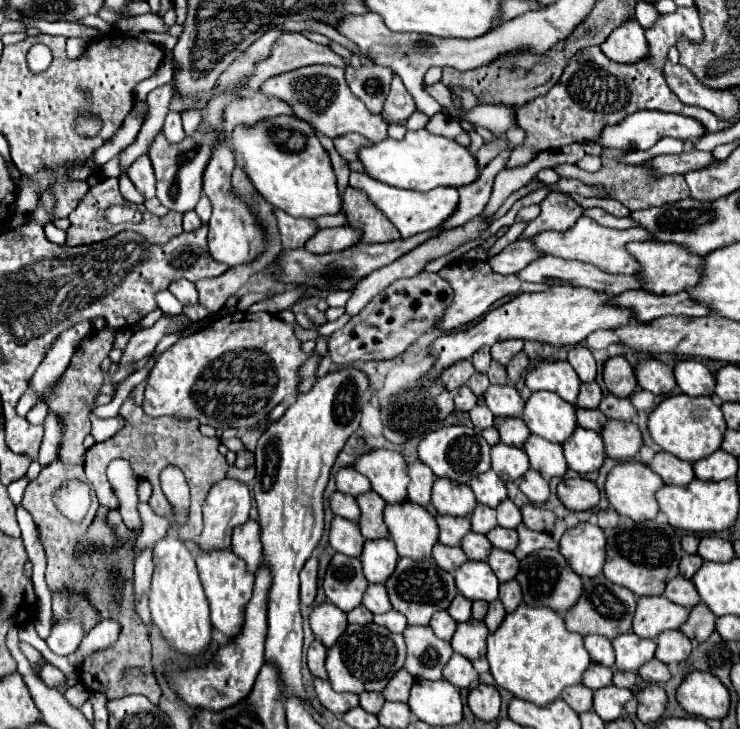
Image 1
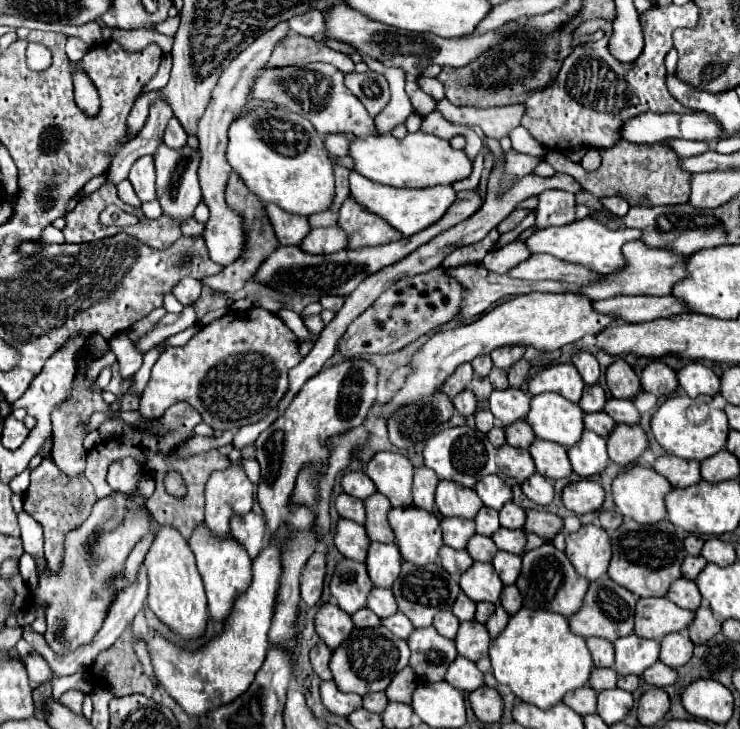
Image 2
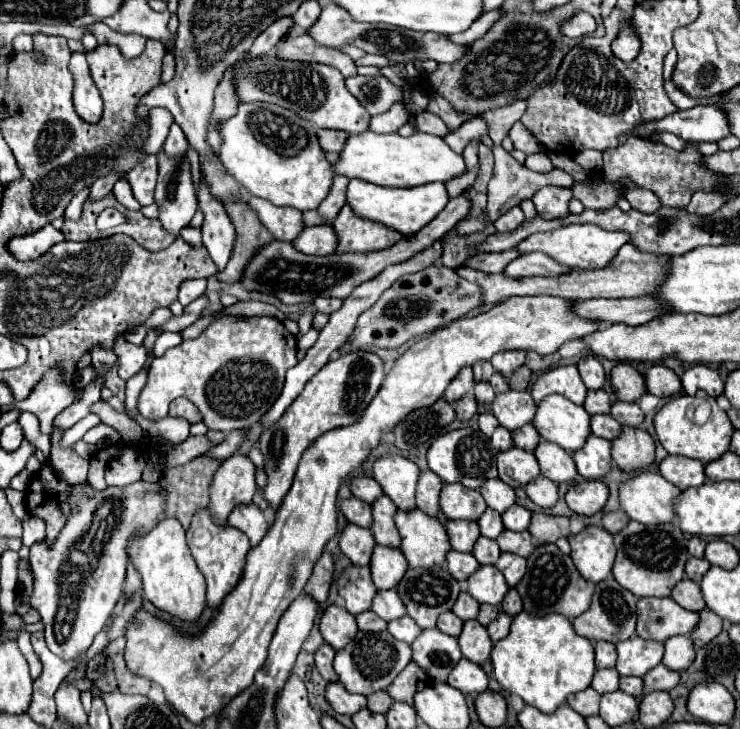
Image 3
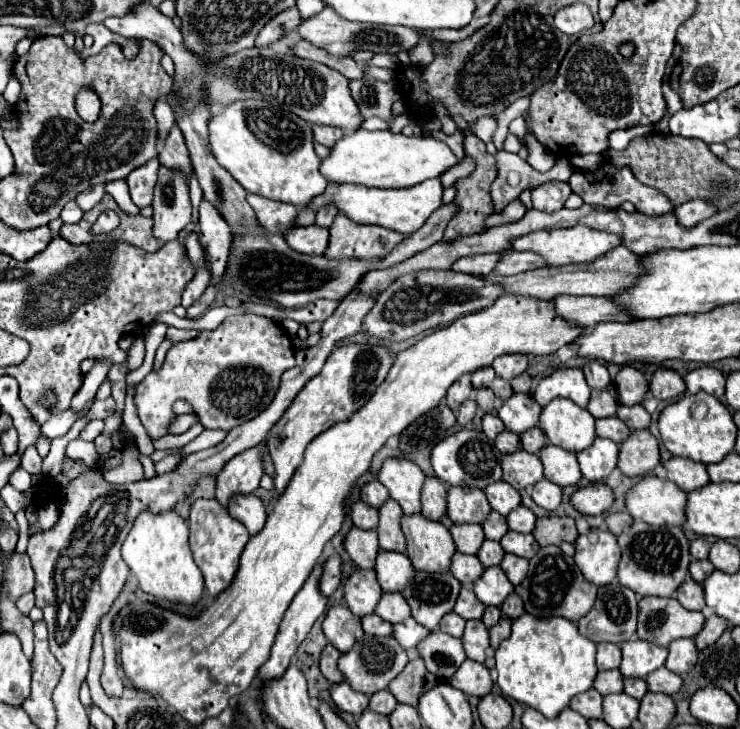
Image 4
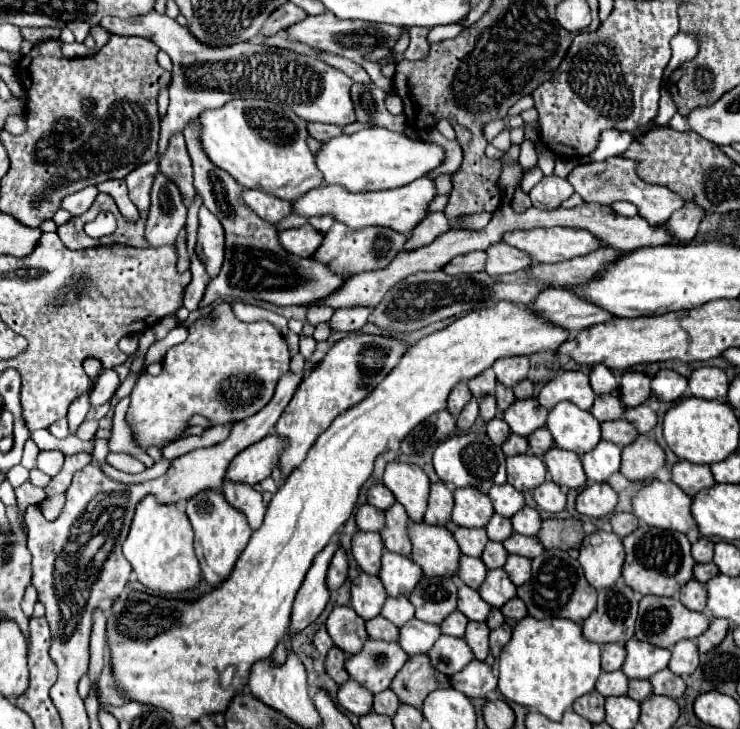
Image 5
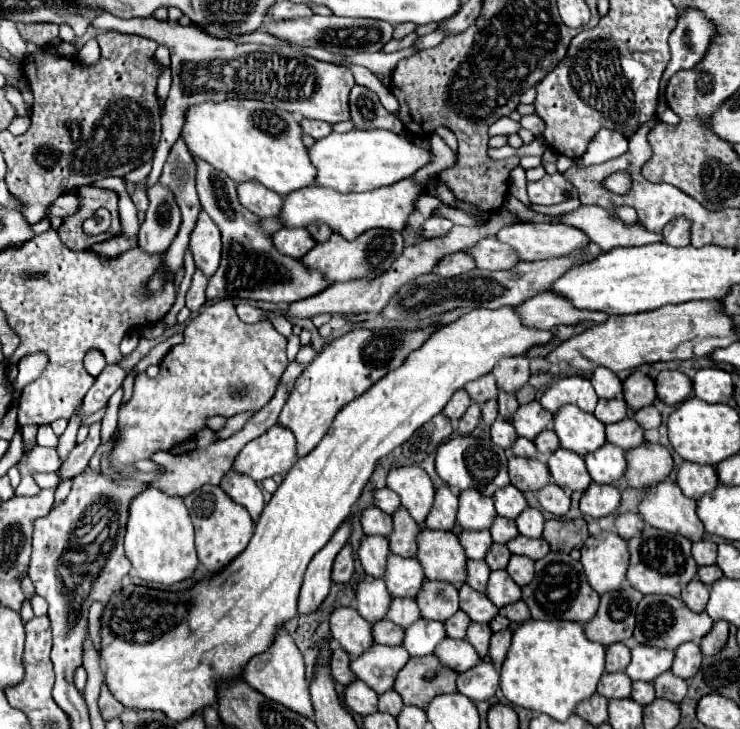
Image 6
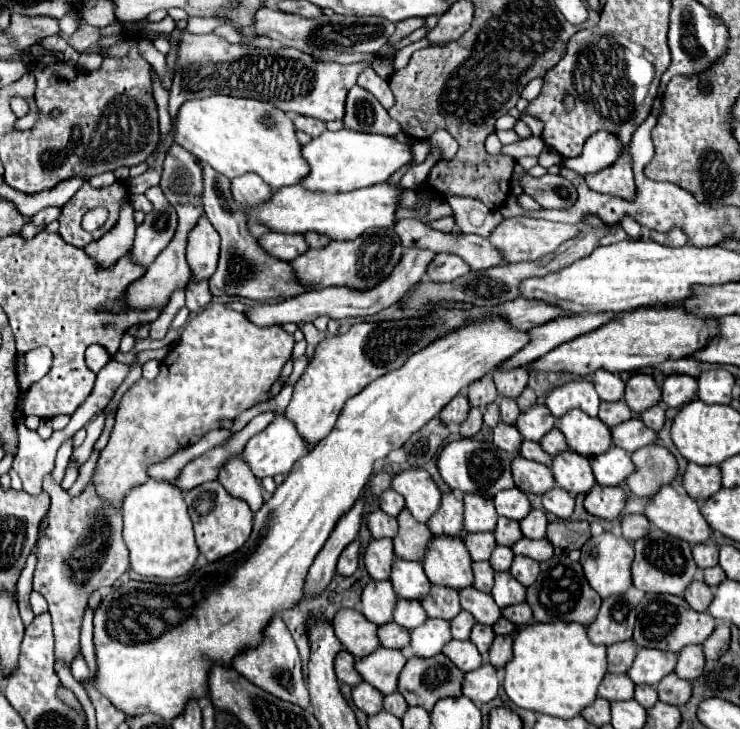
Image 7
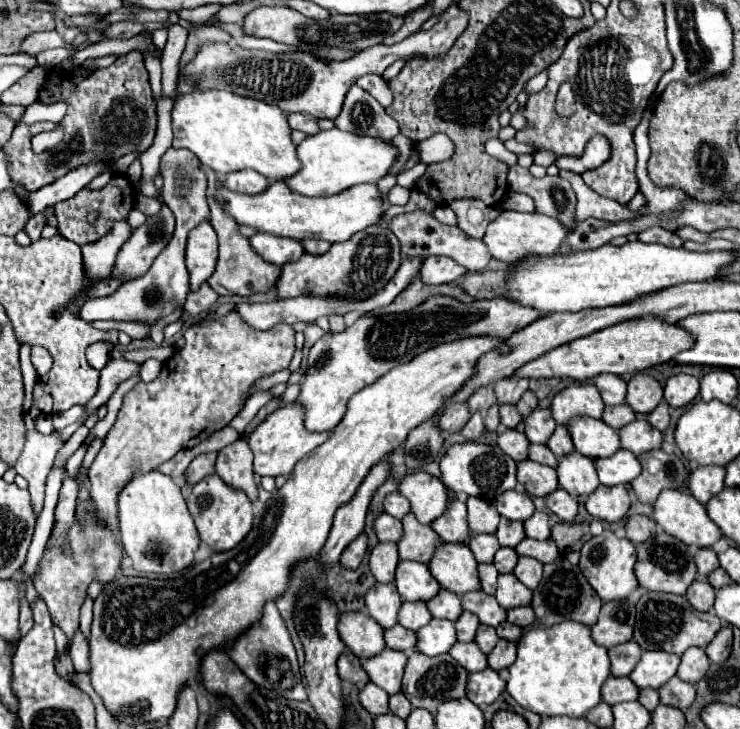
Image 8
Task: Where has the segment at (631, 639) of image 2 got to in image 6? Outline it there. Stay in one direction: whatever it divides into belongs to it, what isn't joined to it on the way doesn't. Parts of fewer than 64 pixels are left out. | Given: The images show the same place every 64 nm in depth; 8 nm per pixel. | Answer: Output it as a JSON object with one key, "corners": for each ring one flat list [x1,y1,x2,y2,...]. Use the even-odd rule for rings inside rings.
{"corners":[[642,644,632,646,630,652,632,652,632,660,626,668,626,674,630,676,630,680,652,682,656,676,670,670,674,660,672,650,662,650,662,648,642,646]]}

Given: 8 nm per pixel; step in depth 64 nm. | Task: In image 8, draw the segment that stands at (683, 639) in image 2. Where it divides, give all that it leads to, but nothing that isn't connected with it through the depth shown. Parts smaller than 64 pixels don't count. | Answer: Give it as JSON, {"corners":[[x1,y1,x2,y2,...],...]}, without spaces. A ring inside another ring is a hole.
{"corners":[[688,648,684,656,680,658,680,668,678,668,678,678,690,684,696,684,708,670,708,656,702,648]]}

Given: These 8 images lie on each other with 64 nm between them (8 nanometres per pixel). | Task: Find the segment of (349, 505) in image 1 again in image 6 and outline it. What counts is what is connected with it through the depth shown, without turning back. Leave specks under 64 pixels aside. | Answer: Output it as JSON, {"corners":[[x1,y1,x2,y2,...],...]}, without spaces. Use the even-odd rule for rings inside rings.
{"corners":[[368,506,362,510,360,514,360,524,364,534,380,534,380,536,388,536,392,532,392,518,390,514,382,512,376,506]]}

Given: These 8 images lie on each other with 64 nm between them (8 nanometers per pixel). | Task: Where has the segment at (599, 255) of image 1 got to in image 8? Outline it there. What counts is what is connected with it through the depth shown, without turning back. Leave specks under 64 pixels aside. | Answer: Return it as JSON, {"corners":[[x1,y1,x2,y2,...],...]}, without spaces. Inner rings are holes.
{"corners":[[504,210,494,222,488,224,484,242,492,252,492,258,502,260,506,264,514,264,516,260,522,260,524,256,550,256,558,250,558,246,564,242,564,238,570,234,572,228,564,228,556,218,544,216,544,214,524,214,514,210]]}

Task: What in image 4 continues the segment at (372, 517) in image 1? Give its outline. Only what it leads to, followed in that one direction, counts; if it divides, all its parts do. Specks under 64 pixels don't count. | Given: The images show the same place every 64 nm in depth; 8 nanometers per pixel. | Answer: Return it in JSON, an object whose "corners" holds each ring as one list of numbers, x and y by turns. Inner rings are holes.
{"corners":[[388,498,380,508,378,508,378,542,382,550,394,550,394,552,406,552,406,540,400,530,400,518,402,518,402,508,396,504,396,500]]}

